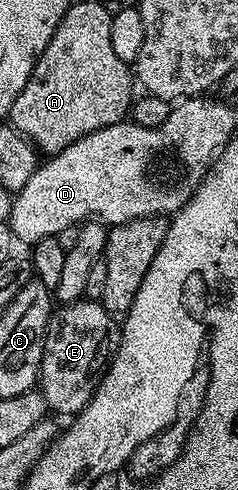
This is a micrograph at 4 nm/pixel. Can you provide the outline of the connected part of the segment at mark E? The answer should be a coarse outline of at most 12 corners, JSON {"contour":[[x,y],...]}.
{"contour":[[87,298],[44,330],[38,391],[72,418],[96,392],[121,325]]}

